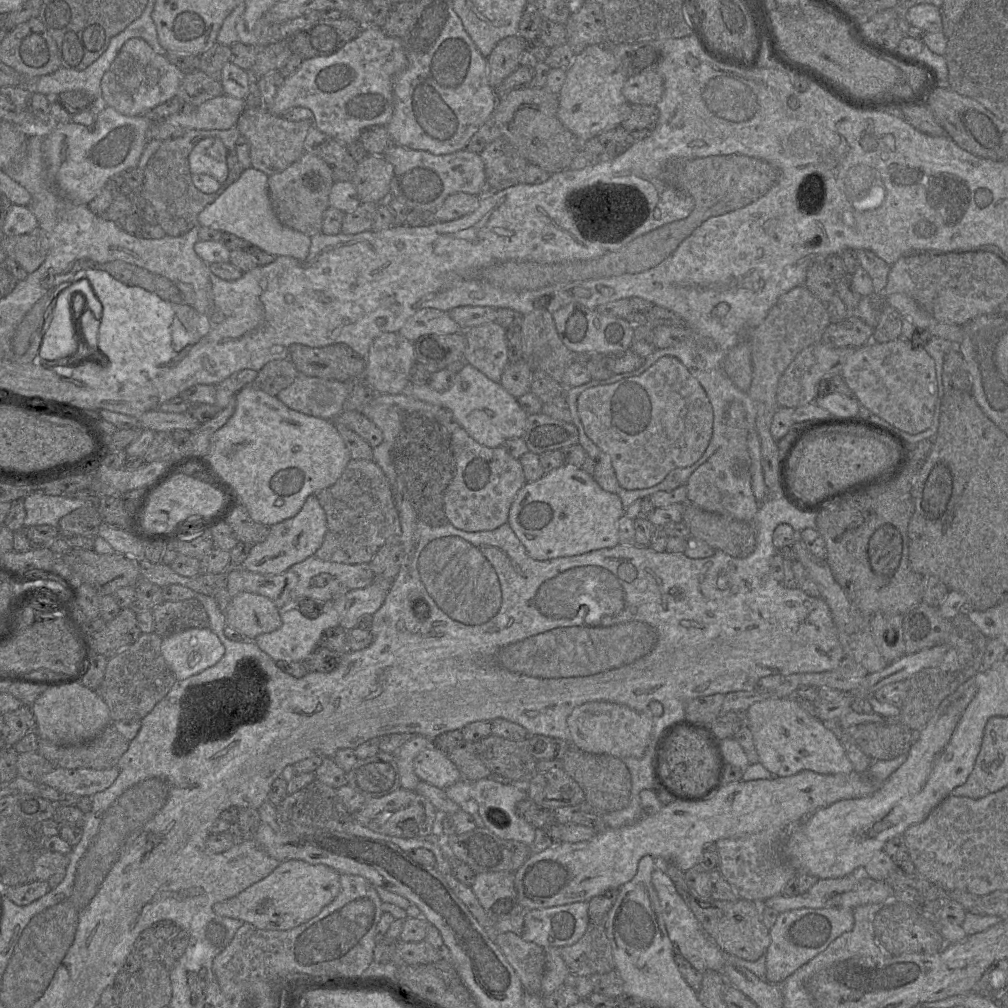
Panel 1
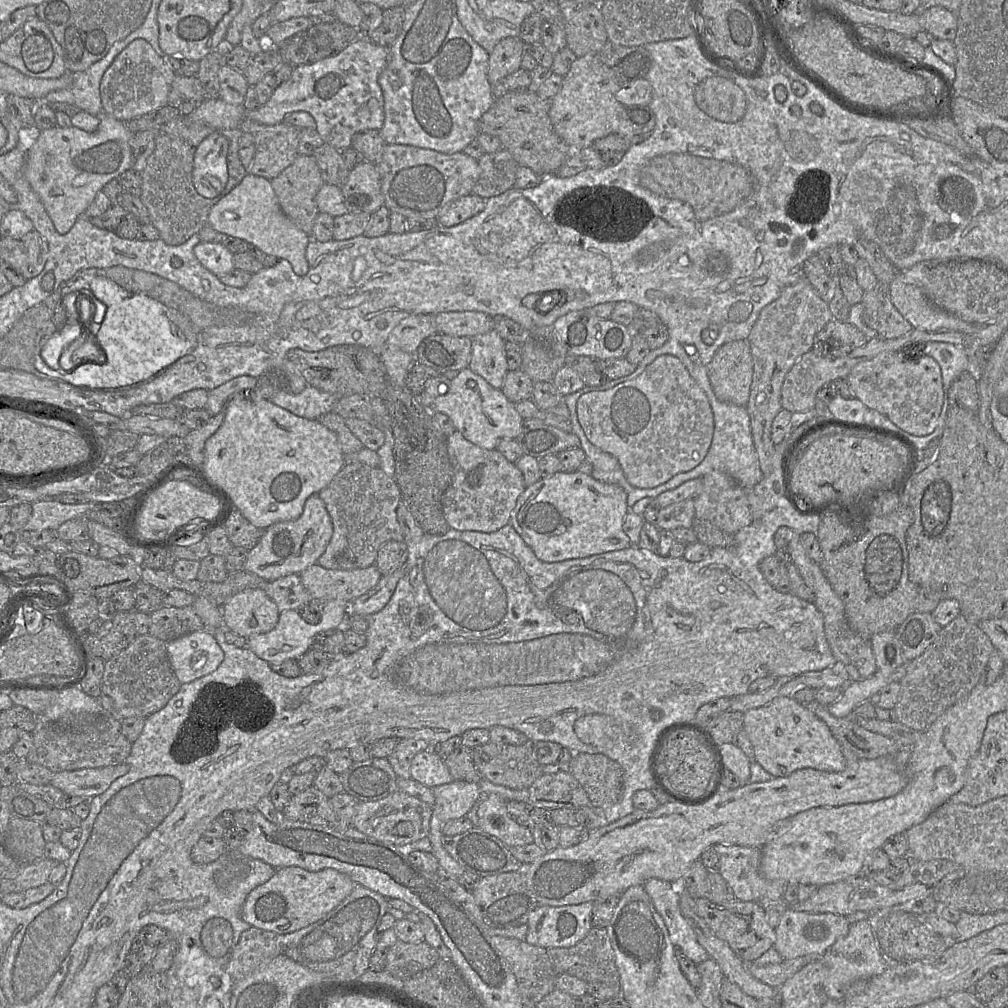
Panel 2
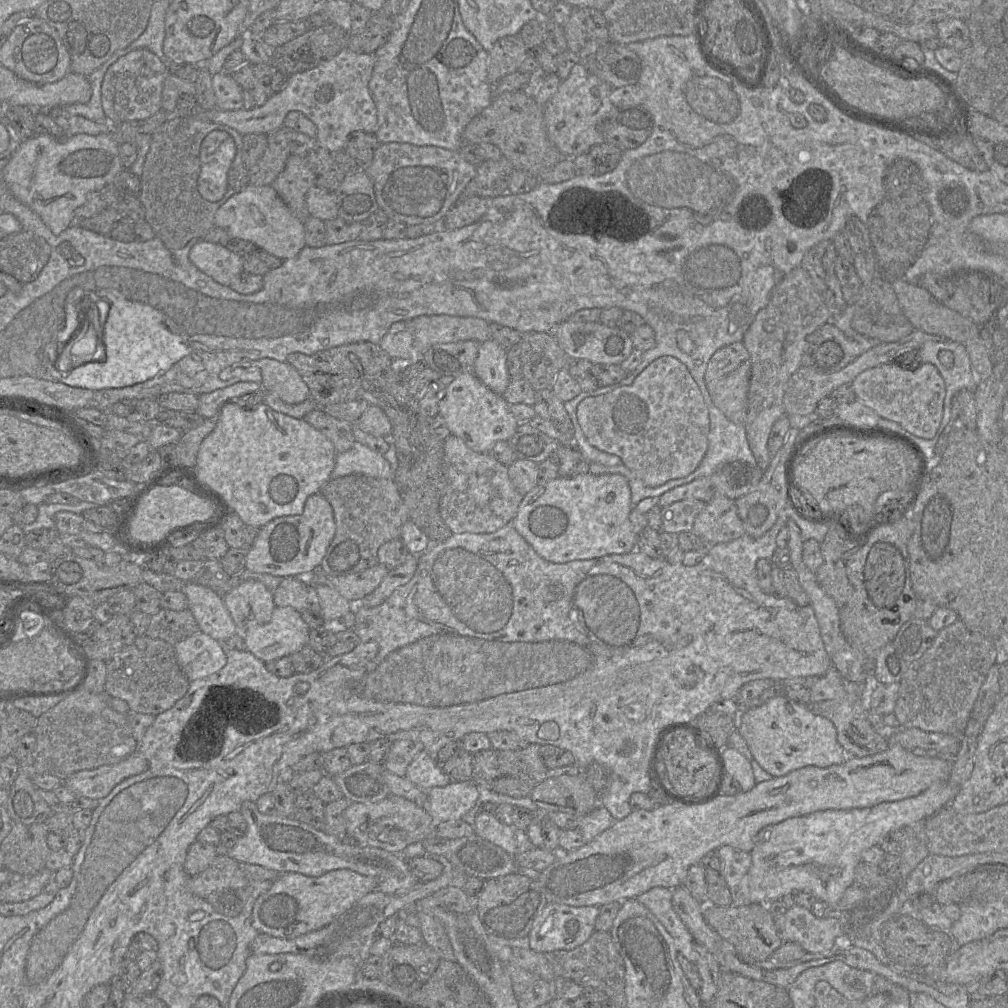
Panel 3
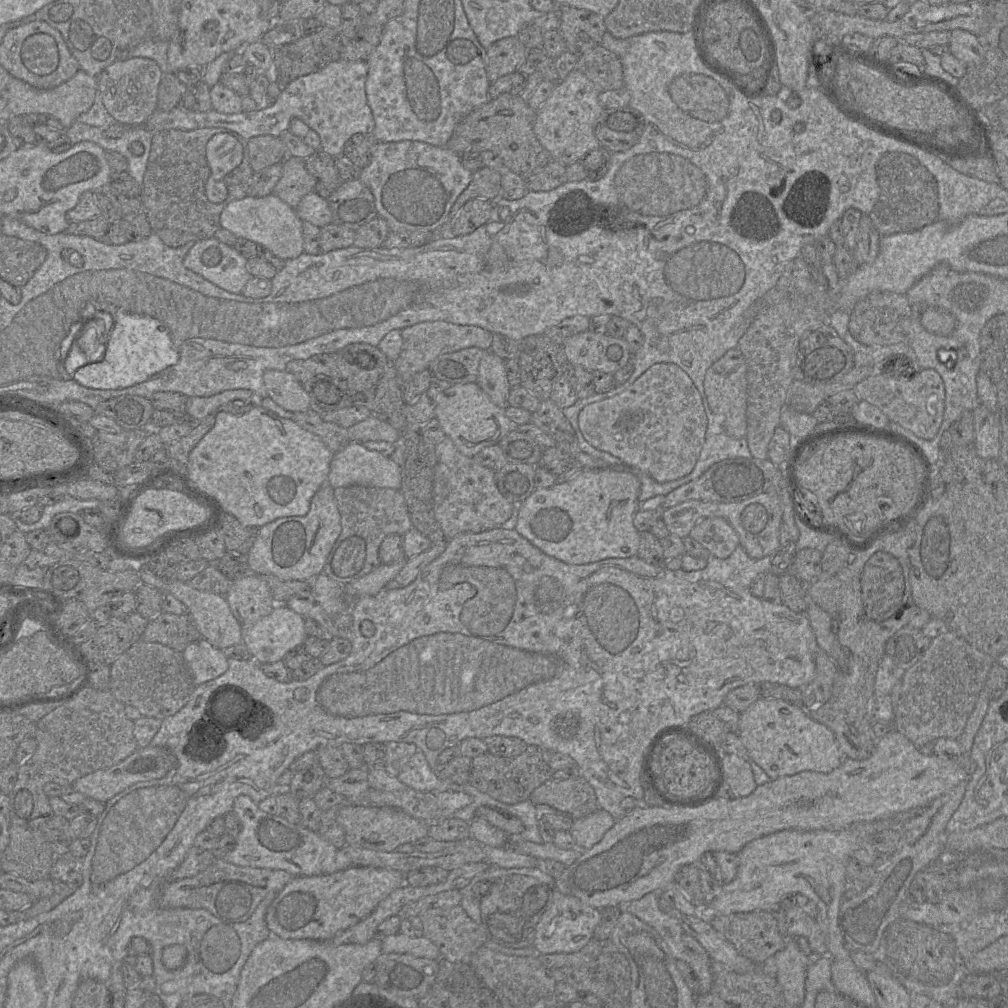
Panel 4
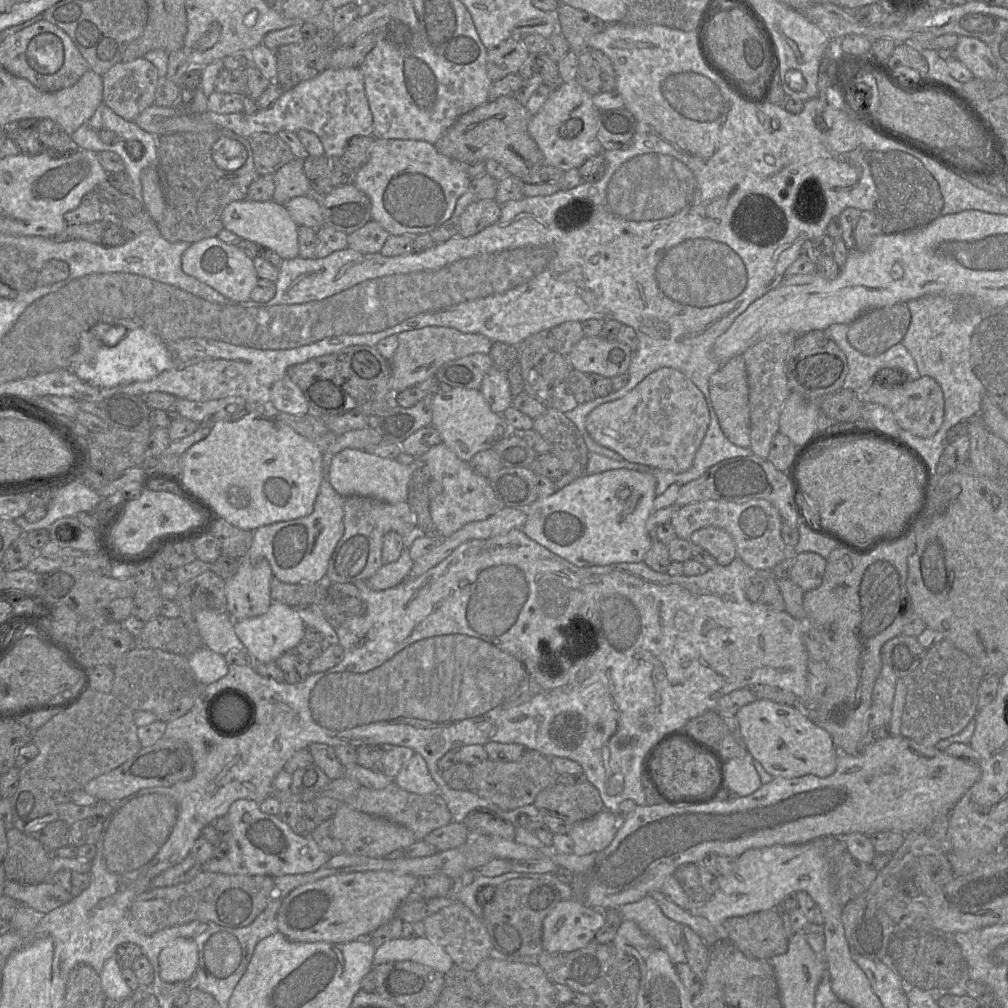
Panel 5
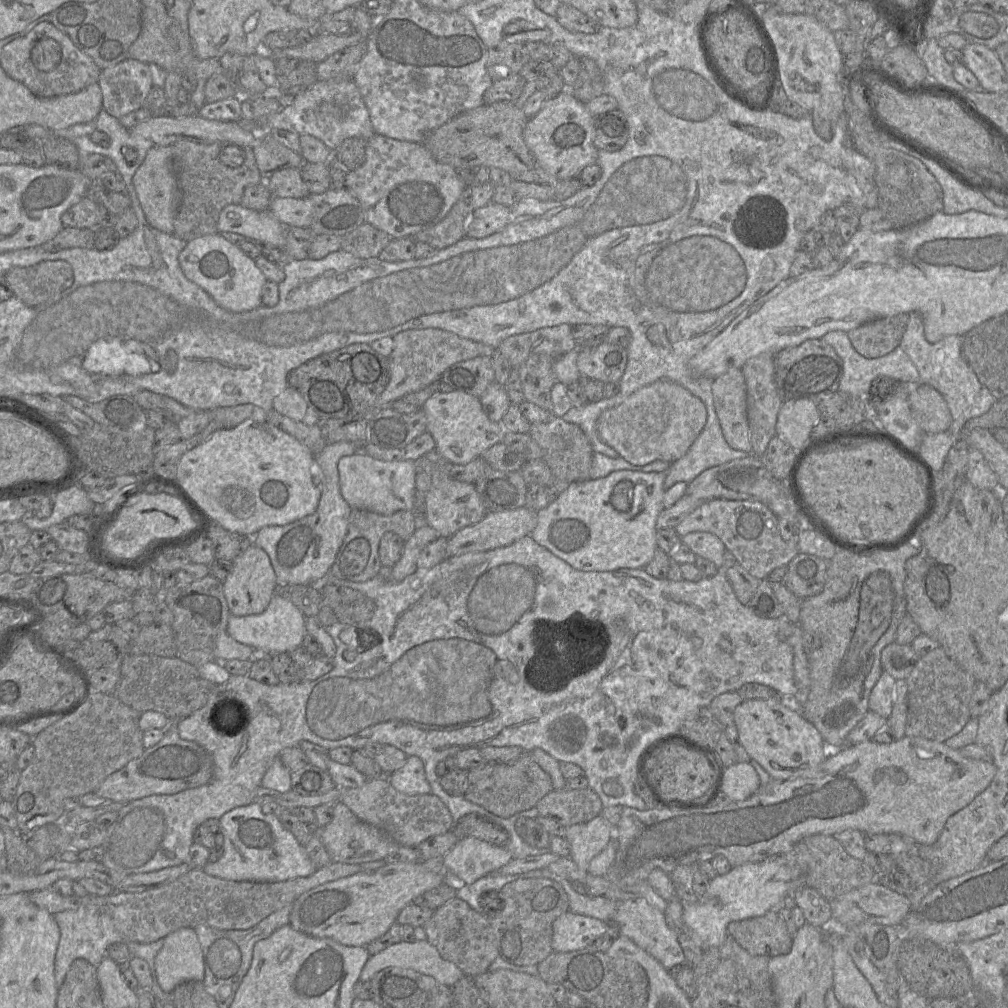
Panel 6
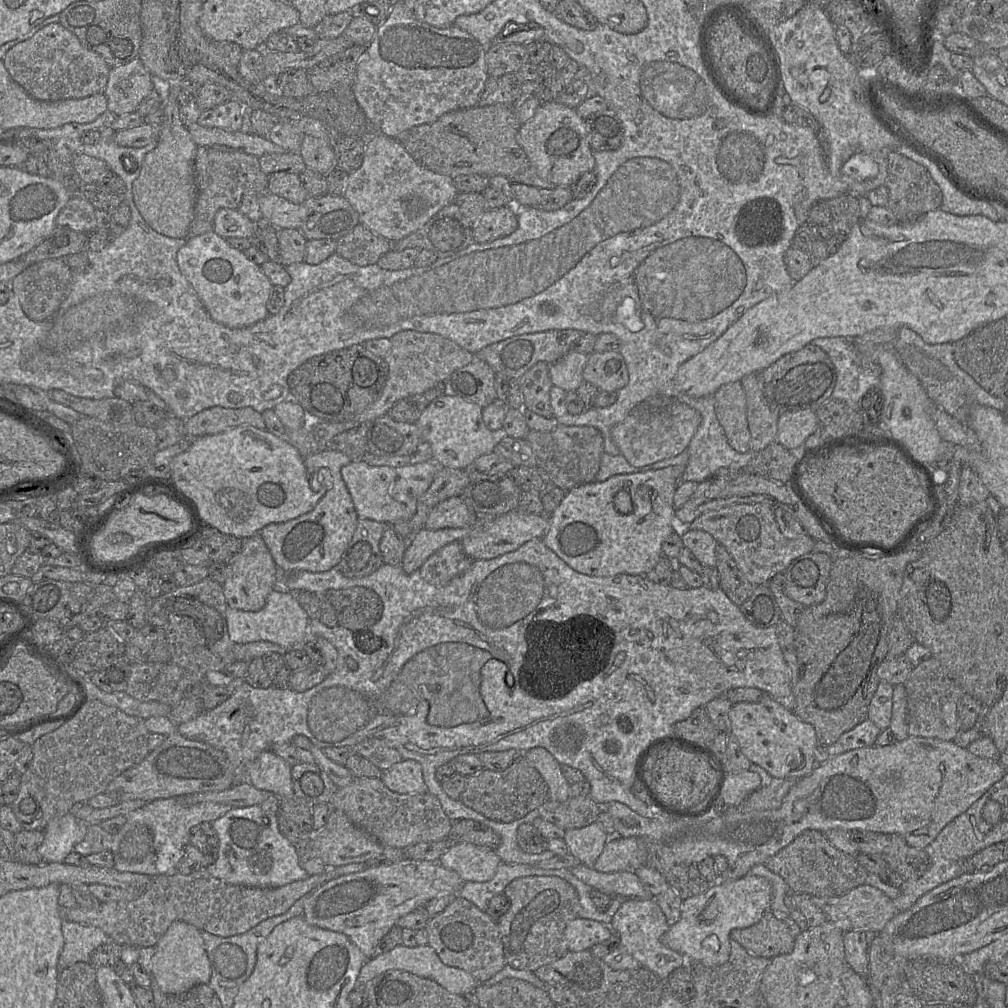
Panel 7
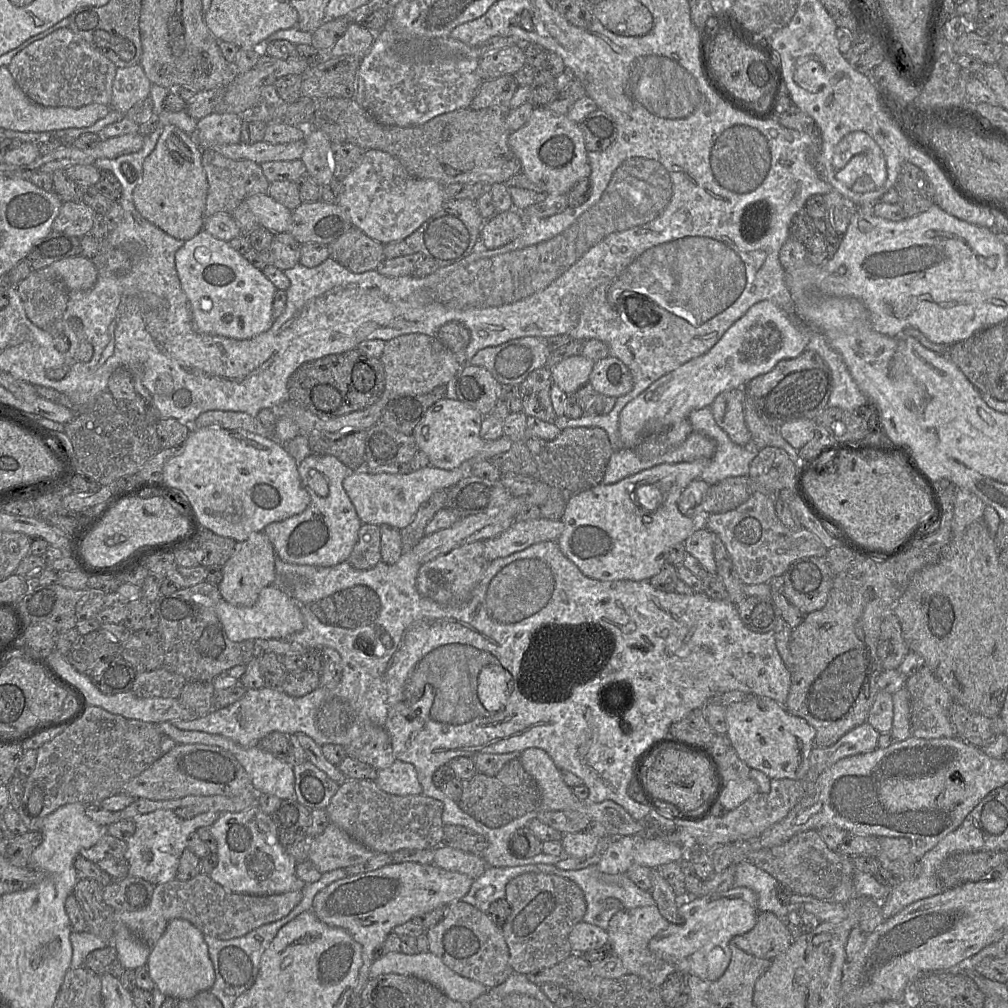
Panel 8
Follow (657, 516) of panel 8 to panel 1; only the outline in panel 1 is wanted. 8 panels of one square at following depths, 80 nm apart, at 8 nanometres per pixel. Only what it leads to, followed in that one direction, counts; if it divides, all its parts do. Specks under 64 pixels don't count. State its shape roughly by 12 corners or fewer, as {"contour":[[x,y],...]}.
{"contour":[[563,464],[524,484],[507,523],[531,558],[617,546],[625,511]]}

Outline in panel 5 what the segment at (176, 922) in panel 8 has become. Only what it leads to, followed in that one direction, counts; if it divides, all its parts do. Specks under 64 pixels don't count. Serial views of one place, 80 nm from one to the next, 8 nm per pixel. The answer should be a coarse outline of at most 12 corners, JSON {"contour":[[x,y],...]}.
{"contour":[[177,938],[158,956],[167,983],[190,979],[197,945]]}

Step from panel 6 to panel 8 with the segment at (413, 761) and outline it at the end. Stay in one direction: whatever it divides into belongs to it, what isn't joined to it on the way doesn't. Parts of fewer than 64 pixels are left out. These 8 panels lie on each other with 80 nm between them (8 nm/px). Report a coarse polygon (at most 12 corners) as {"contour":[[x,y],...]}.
{"contour":[[395,761],[374,780],[389,794],[422,794],[415,767]]}

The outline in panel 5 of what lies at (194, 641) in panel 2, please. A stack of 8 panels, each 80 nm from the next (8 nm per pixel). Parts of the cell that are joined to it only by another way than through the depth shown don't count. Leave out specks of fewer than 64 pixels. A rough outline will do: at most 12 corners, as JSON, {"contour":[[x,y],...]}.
{"contour":[[205,646],[188,656],[204,685],[228,673],[224,655]]}

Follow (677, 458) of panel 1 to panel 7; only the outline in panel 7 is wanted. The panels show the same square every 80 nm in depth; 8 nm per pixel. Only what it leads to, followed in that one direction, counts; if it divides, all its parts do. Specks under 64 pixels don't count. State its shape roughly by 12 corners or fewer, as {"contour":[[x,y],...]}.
{"contour":[[651,396],[612,427],[632,466],[682,453],[700,413]]}

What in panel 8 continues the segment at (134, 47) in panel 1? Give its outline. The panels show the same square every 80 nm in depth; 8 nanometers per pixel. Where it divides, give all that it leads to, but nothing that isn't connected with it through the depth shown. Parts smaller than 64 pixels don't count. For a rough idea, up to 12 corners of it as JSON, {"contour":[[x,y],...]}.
{"contour":[[140,64],[117,68],[110,109],[126,114],[150,96]]}

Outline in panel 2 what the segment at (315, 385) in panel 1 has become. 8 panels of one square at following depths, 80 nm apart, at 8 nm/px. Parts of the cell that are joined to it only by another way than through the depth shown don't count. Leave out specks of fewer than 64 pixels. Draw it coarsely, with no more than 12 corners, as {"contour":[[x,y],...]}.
{"contour":[[307,385],[282,388],[270,400],[300,417],[319,419],[339,398]]}

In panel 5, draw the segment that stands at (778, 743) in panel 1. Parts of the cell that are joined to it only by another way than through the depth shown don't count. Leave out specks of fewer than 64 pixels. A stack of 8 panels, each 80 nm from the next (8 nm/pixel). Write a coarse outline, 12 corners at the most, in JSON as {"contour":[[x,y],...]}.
{"contour":[[793,705],[736,713],[748,752],[773,777],[827,777],[839,751]]}

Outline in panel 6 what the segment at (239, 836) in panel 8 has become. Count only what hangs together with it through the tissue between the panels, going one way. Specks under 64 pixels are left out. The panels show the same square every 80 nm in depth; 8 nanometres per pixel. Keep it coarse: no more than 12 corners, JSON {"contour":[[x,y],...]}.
{"contour":[[259,803],[219,822],[223,855],[202,869],[275,883],[317,871]]}

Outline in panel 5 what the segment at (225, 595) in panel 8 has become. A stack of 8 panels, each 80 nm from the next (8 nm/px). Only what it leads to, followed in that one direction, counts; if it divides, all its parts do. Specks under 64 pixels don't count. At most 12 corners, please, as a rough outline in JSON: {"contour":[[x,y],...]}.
{"contour":[[266,559],[239,560],[225,581],[234,621],[263,615],[274,575]]}

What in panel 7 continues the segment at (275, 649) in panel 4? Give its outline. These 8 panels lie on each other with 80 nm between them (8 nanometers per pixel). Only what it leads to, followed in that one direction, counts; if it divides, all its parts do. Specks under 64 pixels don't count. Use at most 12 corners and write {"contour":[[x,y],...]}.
{"contour":[[275,587],[259,611],[226,609],[235,644],[268,641],[284,651],[307,640],[309,617]]}

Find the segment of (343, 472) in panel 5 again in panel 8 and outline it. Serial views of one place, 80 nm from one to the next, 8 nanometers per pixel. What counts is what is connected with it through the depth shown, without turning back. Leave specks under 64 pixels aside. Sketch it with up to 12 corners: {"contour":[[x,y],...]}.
{"contour":[[505,435],[453,470],[351,471],[343,486],[362,523],[402,530],[435,492],[506,453]]}

